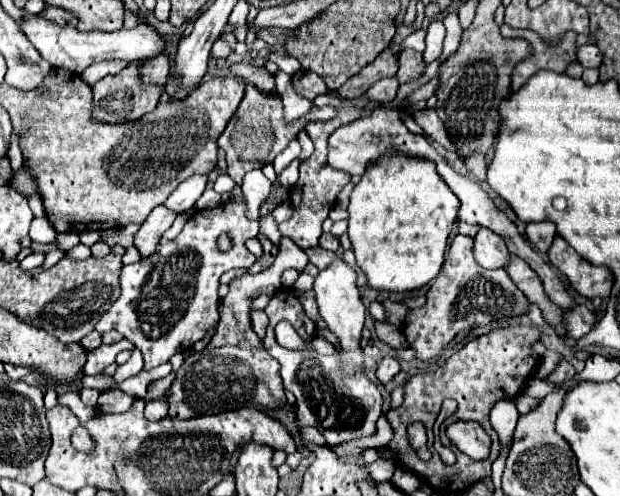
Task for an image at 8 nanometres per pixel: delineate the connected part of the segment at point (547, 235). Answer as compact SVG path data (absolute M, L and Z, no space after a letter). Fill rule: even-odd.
M544 220L544 222L536 222L536 224L526 226L526 238L540 254L548 252L554 236L556 236L556 224L554 222Z

